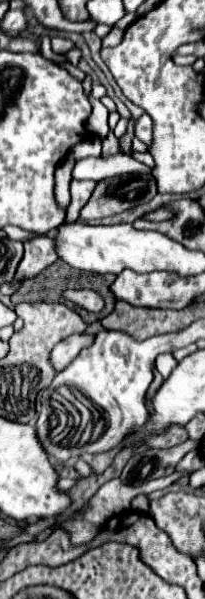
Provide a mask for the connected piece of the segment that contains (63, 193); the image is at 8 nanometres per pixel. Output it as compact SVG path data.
M67 155L55 171L55 201L59 203L61 209L67 209L67 205L69 205L69 183L73 179L71 177L73 165L75 165L73 155Z

